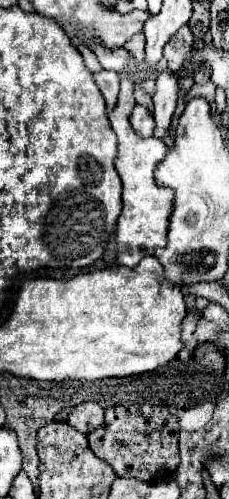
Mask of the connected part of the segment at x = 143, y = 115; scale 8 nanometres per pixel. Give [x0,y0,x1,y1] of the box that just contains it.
[131,106,155,136]

